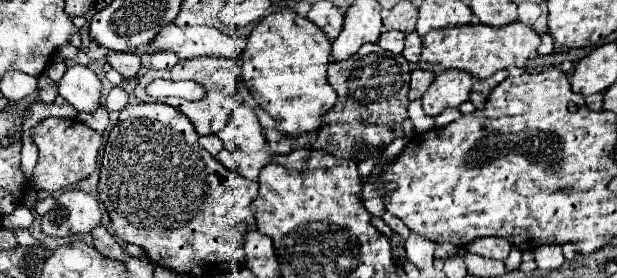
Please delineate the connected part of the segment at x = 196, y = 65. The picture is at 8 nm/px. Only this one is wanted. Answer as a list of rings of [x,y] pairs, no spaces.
[[[203,56],[203,58],[193,58],[193,60],[179,60],[171,70],[155,70],[151,68],[145,76],[139,78],[139,84],[135,86],[133,94],[141,100],[141,102],[149,102],[149,96],[145,92],[147,84],[149,84],[149,78],[171,78],[171,80],[195,80],[199,84],[203,84],[207,88],[207,96],[199,102],[187,102],[187,100],[181,100],[181,98],[161,98],[157,102],[165,102],[173,108],[177,108],[179,112],[183,112],[195,126],[195,130],[199,132],[199,136],[211,136],[211,134],[217,134],[225,122],[229,120],[233,108],[241,106],[243,104],[243,98],[237,90],[237,80],[241,80],[241,64],[239,62],[233,62],[229,58],[211,58],[211,56]]]

